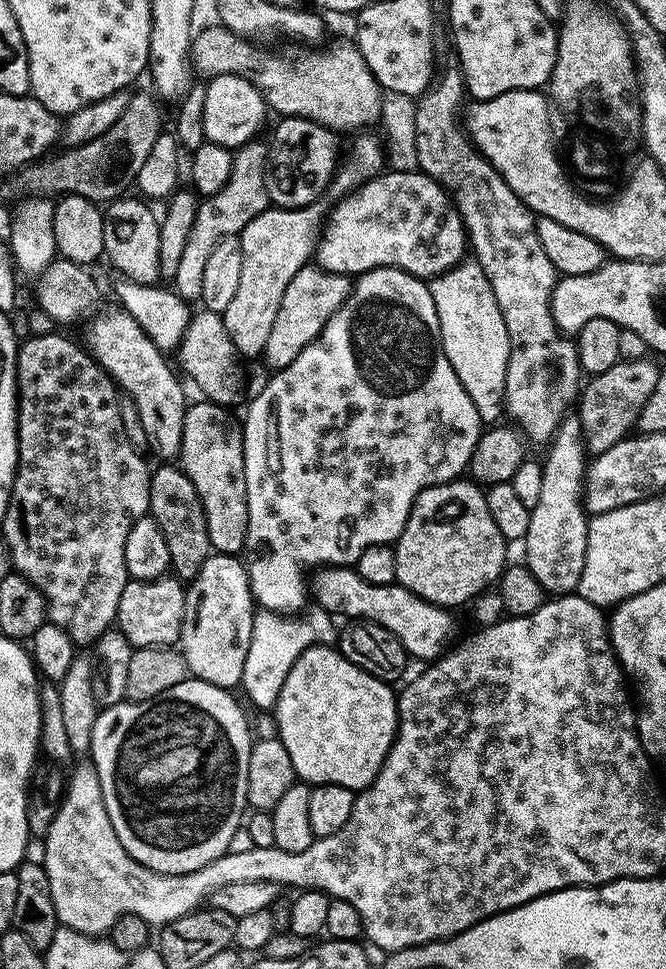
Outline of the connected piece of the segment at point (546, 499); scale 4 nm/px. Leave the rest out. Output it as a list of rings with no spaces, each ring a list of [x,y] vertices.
[[[576,414],[565,416],[558,430],[552,435],[547,445],[548,457],[543,457],[544,477],[542,491],[538,498],[538,506],[532,508],[530,514],[530,530],[526,530],[522,547],[524,547],[523,563],[528,565],[530,574],[542,582],[545,593],[559,598],[576,592],[578,582],[582,578],[582,566],[586,566],[586,538],[588,537],[589,513],[584,511],[584,470],[588,466],[589,457],[584,446],[584,431],[580,425],[580,417]]]

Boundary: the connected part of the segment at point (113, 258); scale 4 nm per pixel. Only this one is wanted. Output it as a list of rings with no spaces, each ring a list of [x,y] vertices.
[[[128,199],[111,201],[103,209],[104,256],[120,271],[119,275],[123,279],[133,280],[139,284],[156,284],[161,279],[158,262],[160,222],[157,213],[152,213],[143,199]]]

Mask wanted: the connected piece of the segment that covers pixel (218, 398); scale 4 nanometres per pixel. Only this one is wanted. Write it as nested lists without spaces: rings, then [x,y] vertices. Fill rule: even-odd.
[[[205,308],[195,311],[176,349],[176,355],[185,372],[183,375],[192,380],[205,399],[227,408],[241,407],[245,403],[248,393],[246,394],[246,374],[242,366],[244,362],[219,313]]]

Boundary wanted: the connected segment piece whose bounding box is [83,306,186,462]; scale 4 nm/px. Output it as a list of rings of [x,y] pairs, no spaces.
[[[113,306],[109,312],[104,311],[97,311],[87,321],[89,324],[84,328],[83,343],[92,359],[112,377],[119,391],[138,406],[138,418],[142,418],[148,448],[157,456],[157,461],[175,461],[182,446],[182,422],[186,407],[181,377],[172,373],[168,365],[169,357],[160,351],[128,312],[119,306]]]

